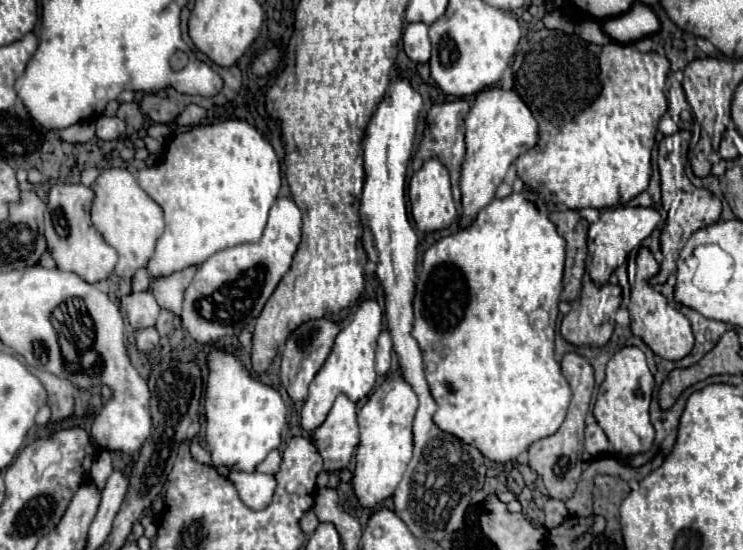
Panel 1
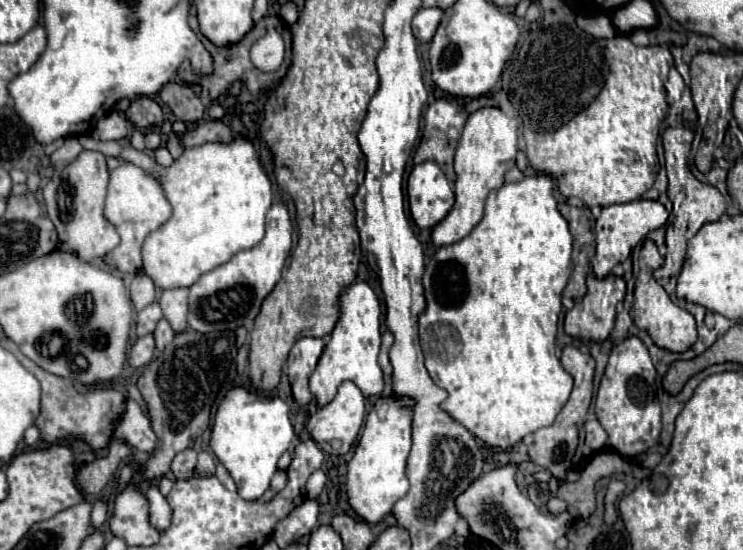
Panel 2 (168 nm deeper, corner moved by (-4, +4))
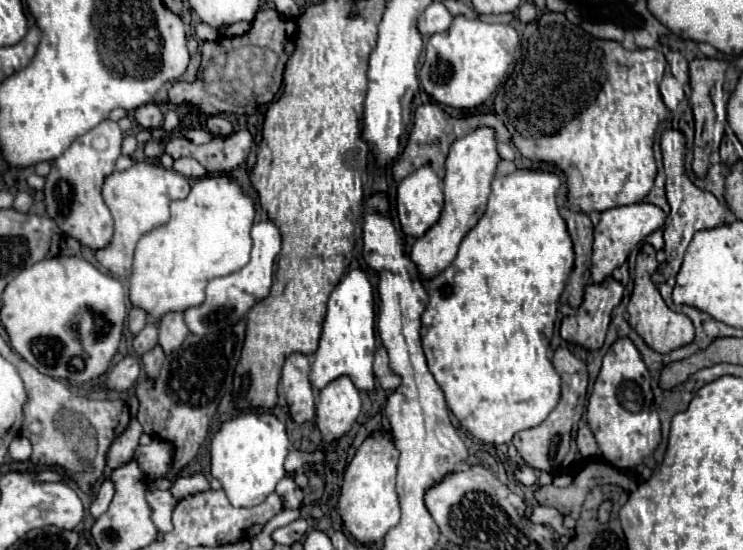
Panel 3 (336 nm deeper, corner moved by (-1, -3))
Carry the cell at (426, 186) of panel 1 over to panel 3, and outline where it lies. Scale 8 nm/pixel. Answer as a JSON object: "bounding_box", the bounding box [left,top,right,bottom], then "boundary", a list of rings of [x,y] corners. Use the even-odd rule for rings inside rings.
{"bounding_box":[396,165,442,237],"boundary":[[[430,165],[416,169],[398,185],[396,211],[406,235],[422,237],[438,221],[442,205],[442,185]]]}

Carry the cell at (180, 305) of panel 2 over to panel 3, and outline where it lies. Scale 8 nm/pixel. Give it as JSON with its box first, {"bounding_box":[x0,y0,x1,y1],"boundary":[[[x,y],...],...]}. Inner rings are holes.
{"bounding_box":[158,313,188,355],"boundary":[[[168,313],[160,319],[158,325],[160,325],[158,327],[158,343],[164,349],[164,353],[168,355],[168,351],[174,351],[186,339],[188,327],[184,323],[182,313]]]}

